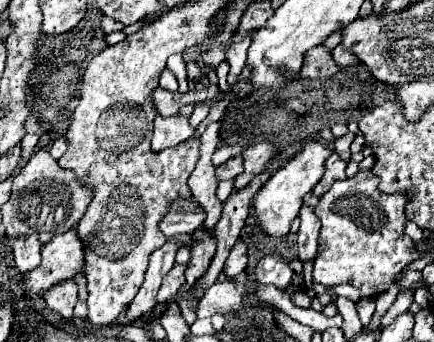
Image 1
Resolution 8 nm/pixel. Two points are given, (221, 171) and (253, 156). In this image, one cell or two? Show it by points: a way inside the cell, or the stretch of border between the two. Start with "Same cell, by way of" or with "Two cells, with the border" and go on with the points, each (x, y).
Two cells, with the border (233, 180), (236, 176), (238, 176), (238, 174), (241, 174), (243, 172), (243, 158), (241, 155)

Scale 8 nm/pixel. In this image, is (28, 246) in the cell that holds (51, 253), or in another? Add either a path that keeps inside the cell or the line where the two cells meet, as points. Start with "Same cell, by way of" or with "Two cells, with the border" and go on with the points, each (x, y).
Two cells, with the border (22, 276), (31, 273), (32, 270), (38, 268), (38, 266), (41, 264), (41, 249), (43, 245)

